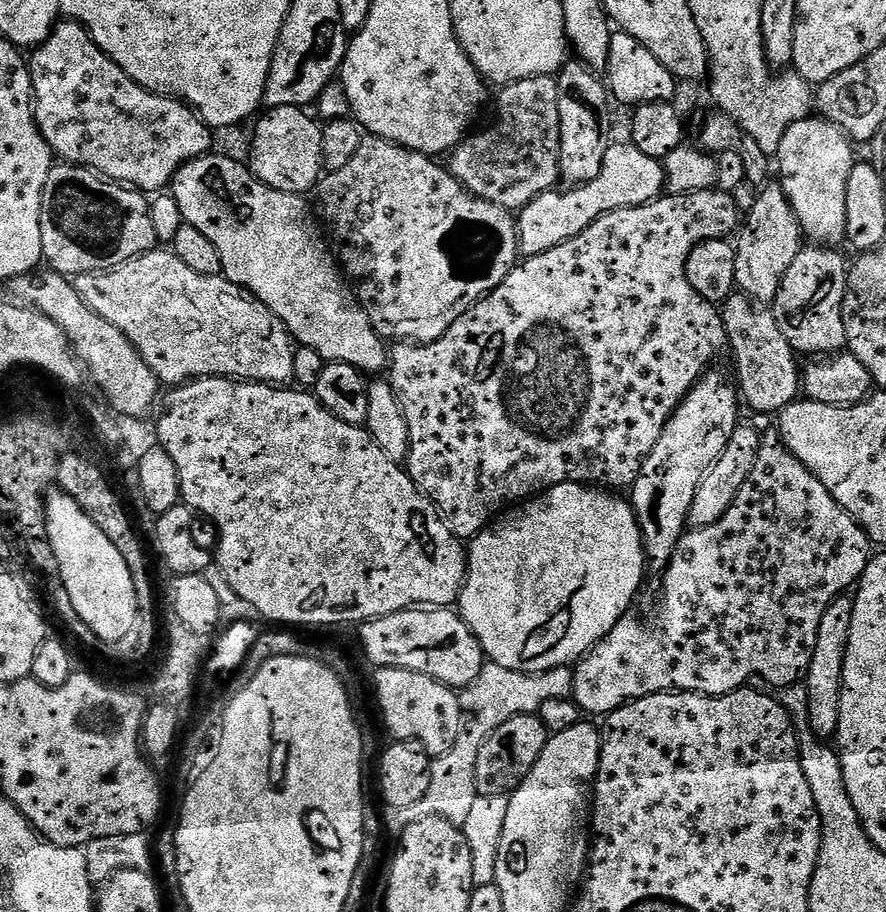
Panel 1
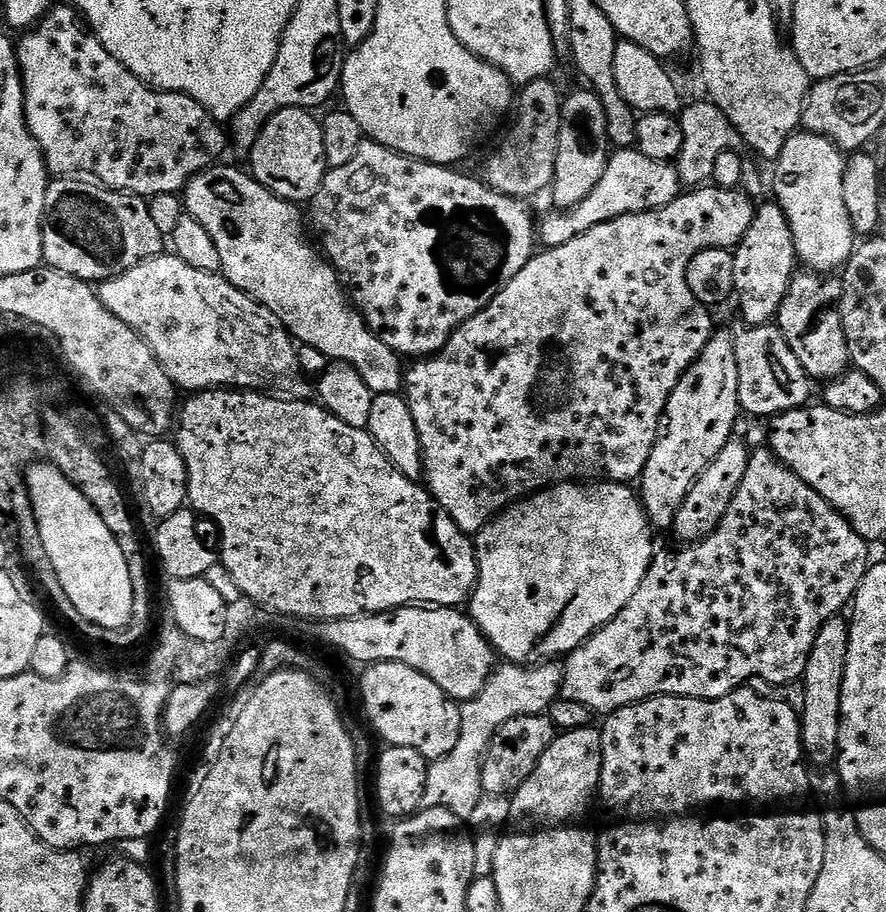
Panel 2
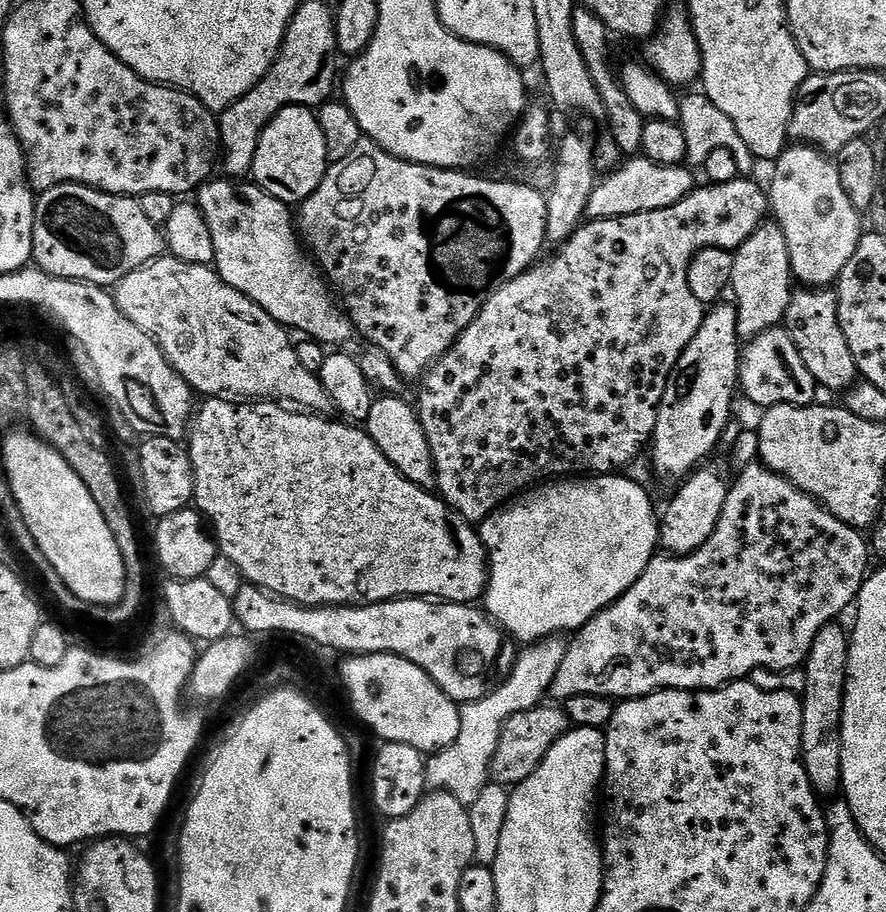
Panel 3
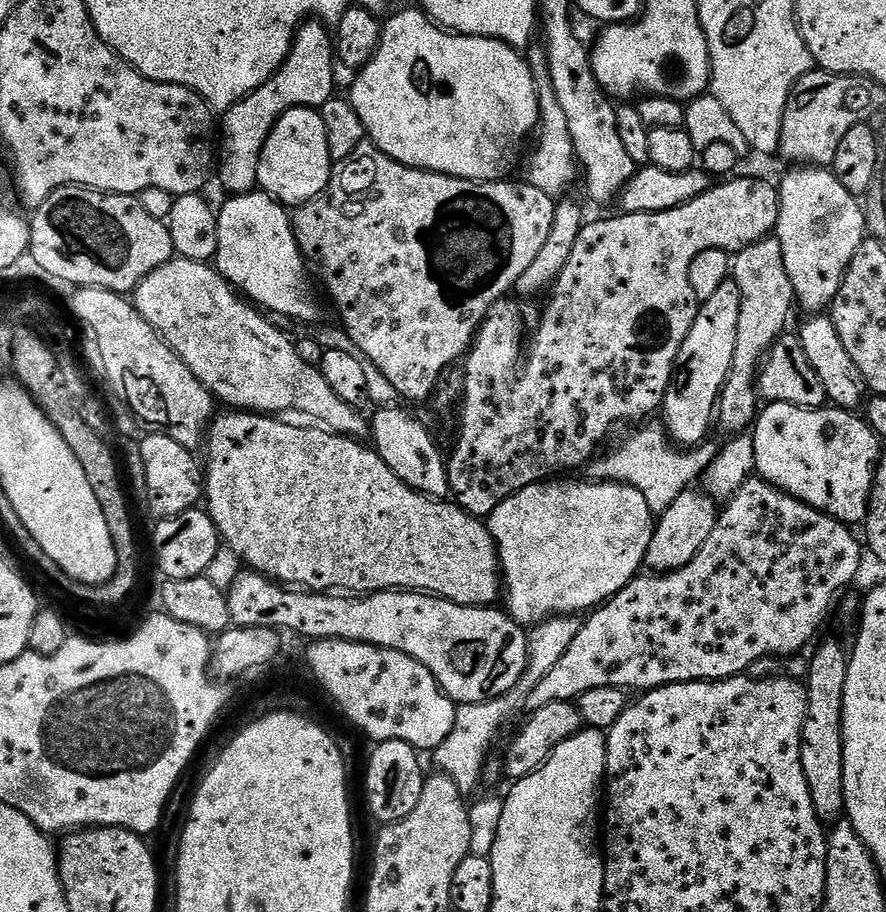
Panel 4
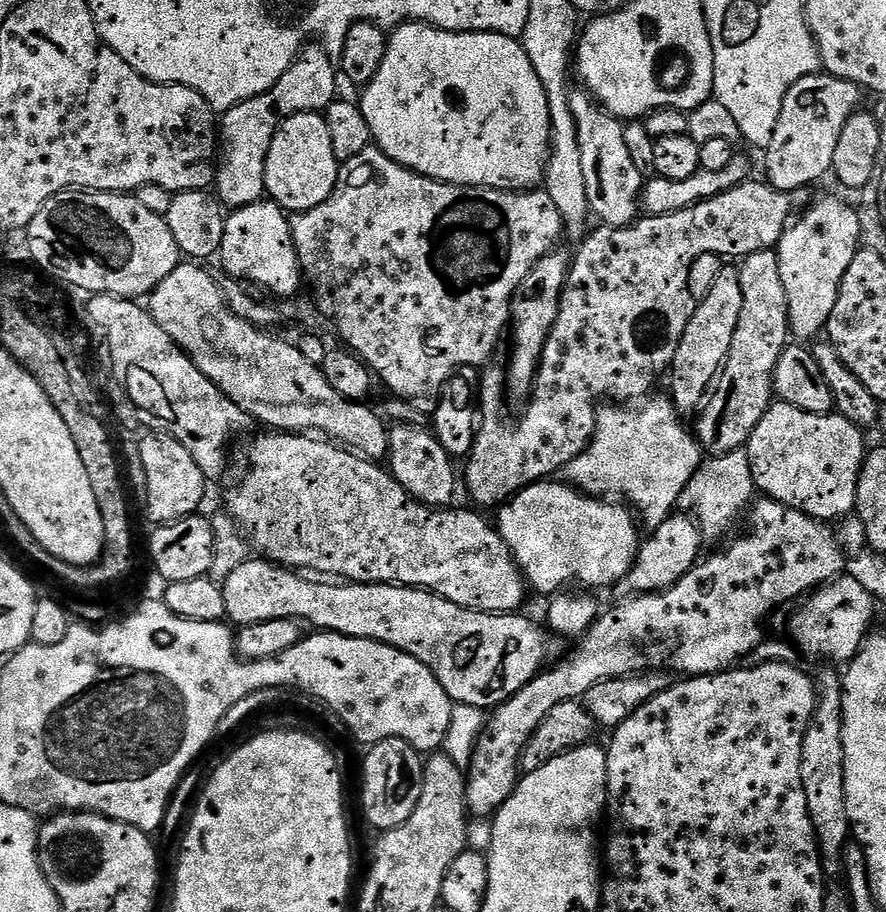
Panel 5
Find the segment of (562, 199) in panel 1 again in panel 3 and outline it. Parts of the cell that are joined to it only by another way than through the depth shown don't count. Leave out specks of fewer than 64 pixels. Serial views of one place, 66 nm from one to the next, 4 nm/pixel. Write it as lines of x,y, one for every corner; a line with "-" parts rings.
628,158
608,176
597,183
588,203
588,220
609,220
630,214
646,214
650,210
666,210
682,198
686,198
697,187
698,181
687,172
687,167
675,164
655,164
647,158

